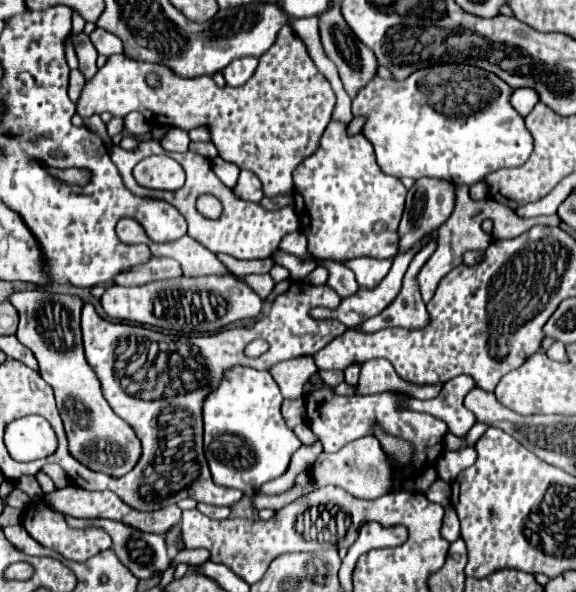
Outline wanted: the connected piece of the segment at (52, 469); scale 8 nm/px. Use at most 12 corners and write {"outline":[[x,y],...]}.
{"outline":[[46,464],[46,472],[60,488],[68,486],[70,480],[58,464]]}

